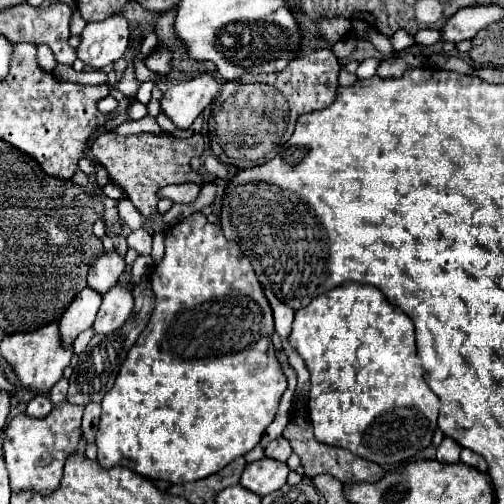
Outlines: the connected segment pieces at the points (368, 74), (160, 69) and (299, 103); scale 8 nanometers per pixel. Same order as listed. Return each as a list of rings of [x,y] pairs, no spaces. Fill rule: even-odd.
[[[373,57],[363,61],[356,71],[356,75],[358,76],[358,78],[367,79],[373,77],[376,74],[376,70],[380,61],[381,59]]]
[[[153,51],[149,57],[147,57],[147,67],[159,75],[167,75],[171,71],[171,65],[169,65],[169,51]]]
[[[317,49],[305,57],[293,59],[287,69],[279,71],[279,73],[271,73],[269,77],[265,77],[265,81],[269,81],[269,85],[273,85],[287,101],[289,105],[289,119],[287,119],[287,129],[281,137],[281,145],[287,141],[287,137],[293,131],[293,125],[297,121],[299,115],[317,111],[317,109],[325,109],[333,103],[335,99],[335,89],[337,89],[337,73],[339,73],[339,61],[333,55],[331,49]]]

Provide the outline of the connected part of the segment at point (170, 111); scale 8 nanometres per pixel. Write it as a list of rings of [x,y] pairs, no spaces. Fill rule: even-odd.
[[[203,73],[195,79],[183,81],[181,85],[173,85],[163,93],[161,109],[167,113],[173,123],[181,129],[189,129],[195,117],[215,101],[221,91],[221,81],[211,73]]]

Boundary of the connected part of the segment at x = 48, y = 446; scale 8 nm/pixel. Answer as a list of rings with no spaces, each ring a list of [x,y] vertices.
[[[61,403],[57,405],[45,419],[31,419],[27,415],[17,415],[9,427],[5,429],[5,463],[9,471],[11,491],[35,491],[39,495],[51,495],[63,477],[63,465],[67,457],[77,453],[77,445],[81,439],[81,417],[83,407]]]

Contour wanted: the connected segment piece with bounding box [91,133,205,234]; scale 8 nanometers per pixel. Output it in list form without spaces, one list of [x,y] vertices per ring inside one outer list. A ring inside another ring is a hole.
[[[103,133],[91,145],[93,159],[103,165],[109,173],[109,181],[119,185],[123,193],[131,199],[141,215],[149,219],[147,228],[155,233],[163,231],[162,215],[157,209],[157,191],[165,185],[181,185],[181,183],[201,183],[203,177],[189,169],[191,157],[199,157],[205,147],[205,137],[201,133],[193,133],[189,139],[177,139],[171,133],[139,133],[121,137],[117,133]]]

